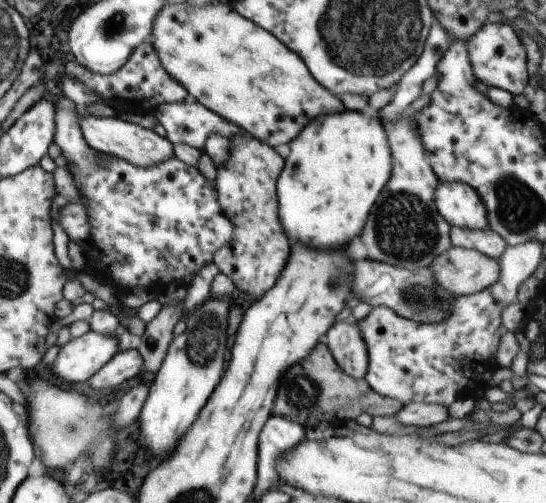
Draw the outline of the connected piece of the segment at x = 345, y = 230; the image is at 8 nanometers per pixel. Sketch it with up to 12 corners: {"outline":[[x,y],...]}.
{"outline":[[379,116],[312,119],[277,180],[291,244],[348,246],[390,180]]}

